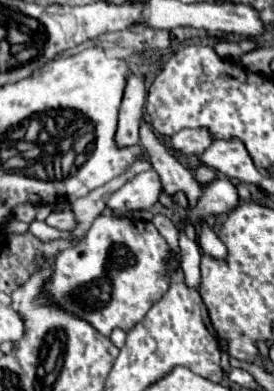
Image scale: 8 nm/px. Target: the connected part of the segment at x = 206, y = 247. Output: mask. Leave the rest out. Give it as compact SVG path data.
M203 222L203 226L201 226L201 230L199 230L197 242L199 242L199 246L203 248L203 252L209 254L209 256L213 256L213 258L225 258L225 254L227 254L225 244L217 238L217 234L215 234L205 222Z

